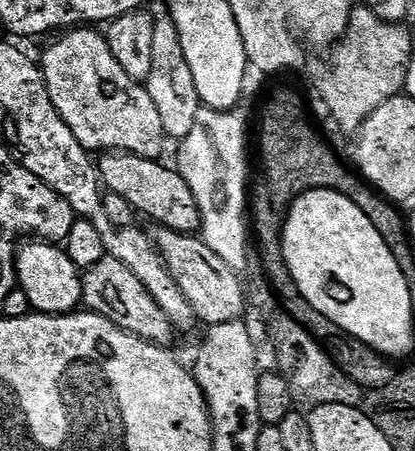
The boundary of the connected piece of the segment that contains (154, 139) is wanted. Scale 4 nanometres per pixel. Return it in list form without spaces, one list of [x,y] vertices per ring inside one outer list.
[[[74,28],[63,33],[59,42],[54,42],[40,57],[42,79],[46,81],[48,96],[60,112],[64,124],[72,128],[72,136],[80,140],[84,149],[91,152],[125,152],[141,158],[161,159],[162,149],[168,145],[164,132],[164,123],[160,120],[160,112],[156,112],[156,104],[152,104],[152,96],[148,96],[145,85],[120,68],[116,56],[112,56],[110,39],[105,33],[97,34],[94,28]]]

